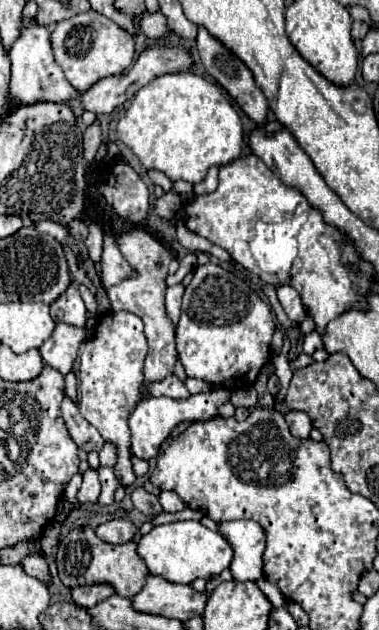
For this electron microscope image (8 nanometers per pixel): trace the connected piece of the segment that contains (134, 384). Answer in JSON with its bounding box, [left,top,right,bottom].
[80,312,148,486]

